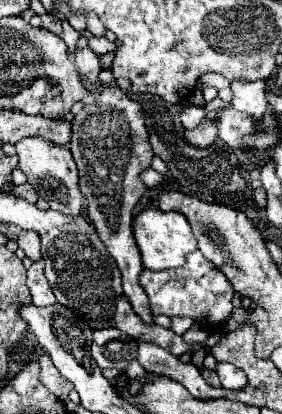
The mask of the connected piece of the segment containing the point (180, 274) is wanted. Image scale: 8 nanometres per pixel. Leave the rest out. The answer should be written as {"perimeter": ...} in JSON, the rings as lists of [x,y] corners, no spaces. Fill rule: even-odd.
{"perimeter":[[[199,252],[187,254],[187,262],[181,268],[171,270],[143,270],[139,276],[139,284],[149,296],[151,312],[167,314],[167,316],[189,316],[193,320],[199,320],[199,324],[223,324],[231,318],[233,310],[233,288],[223,272],[211,266],[211,262]]]}

